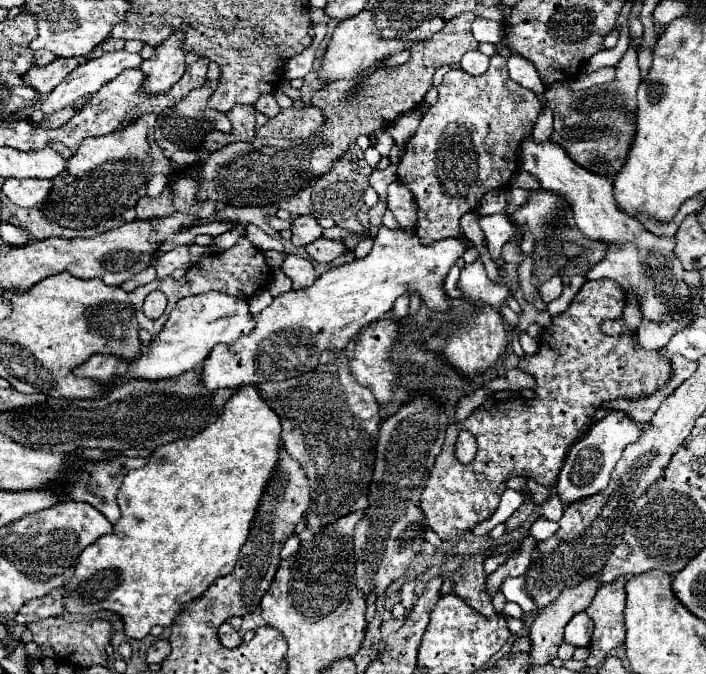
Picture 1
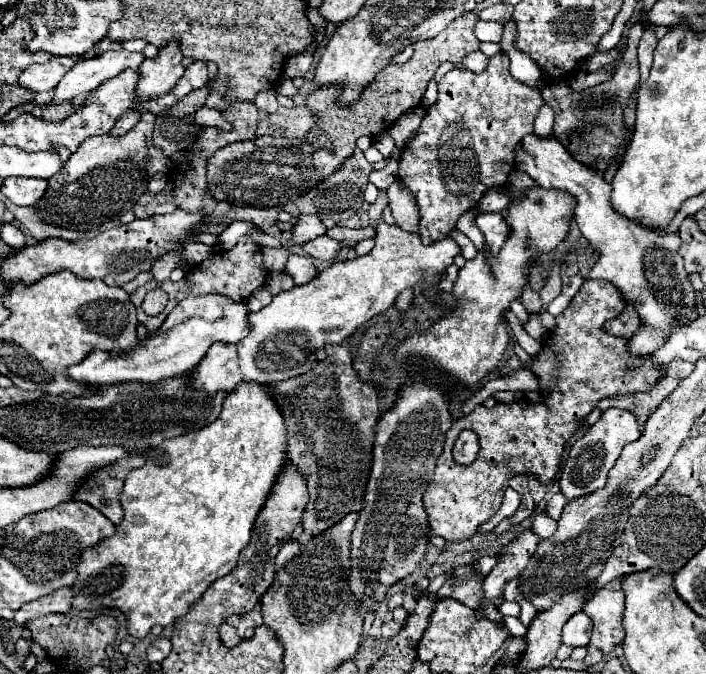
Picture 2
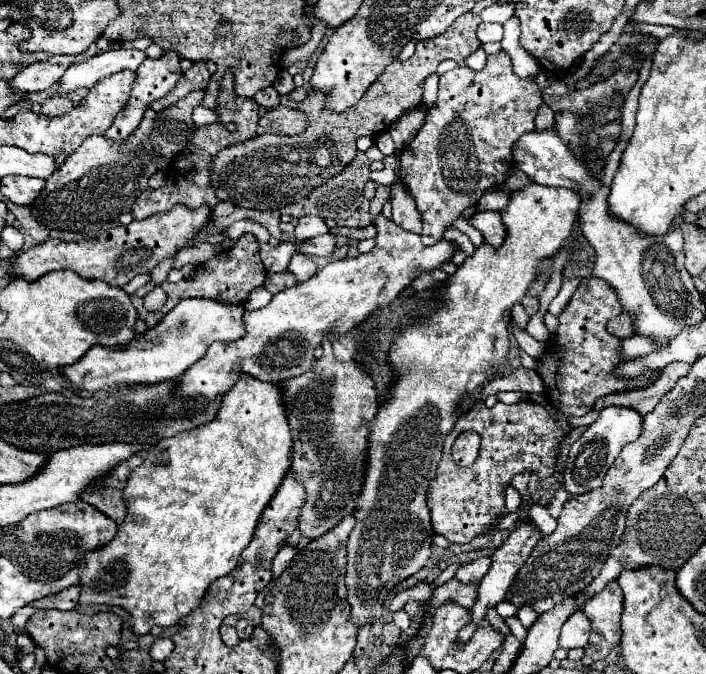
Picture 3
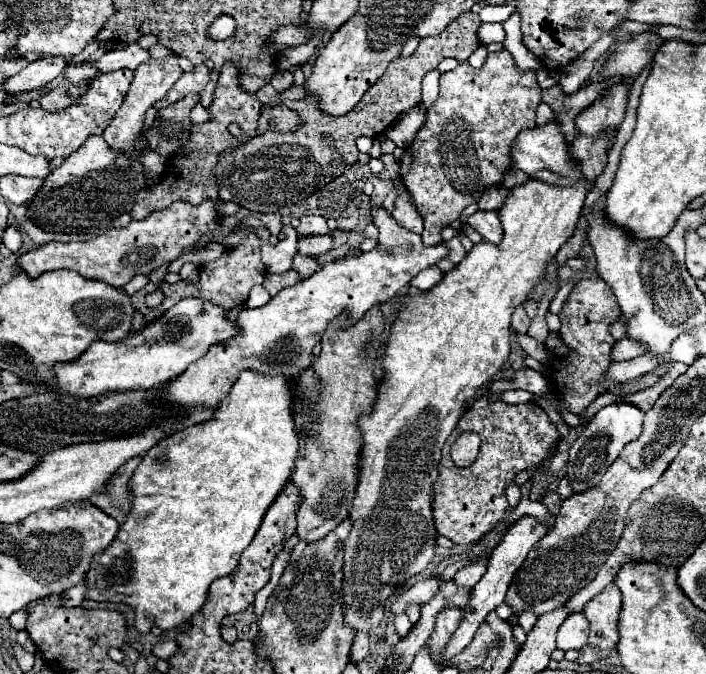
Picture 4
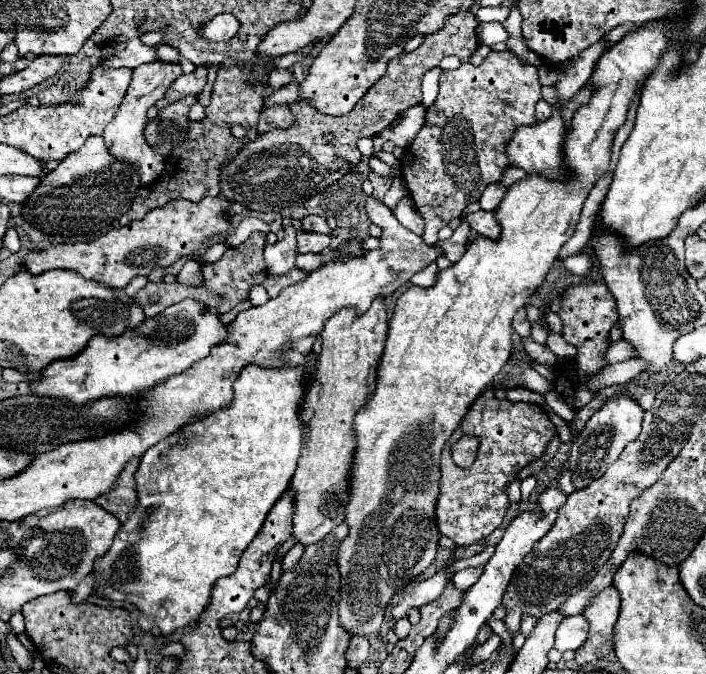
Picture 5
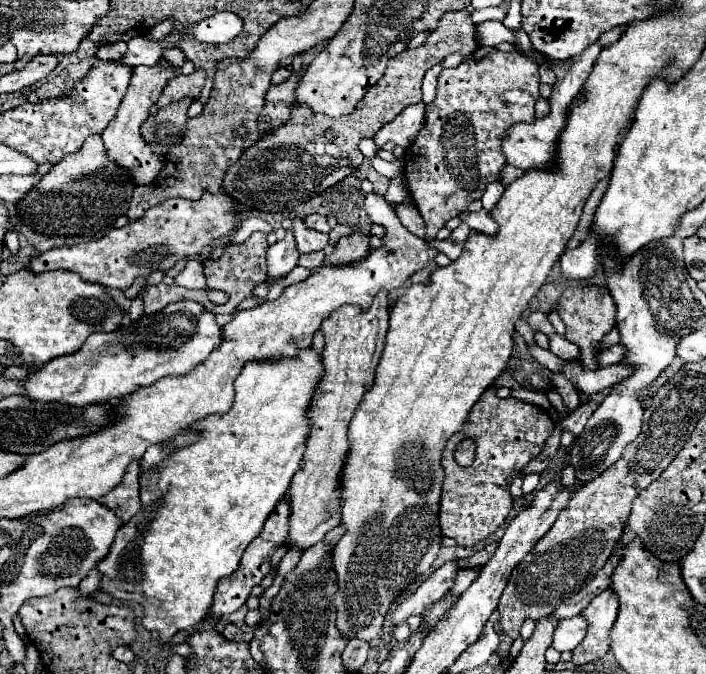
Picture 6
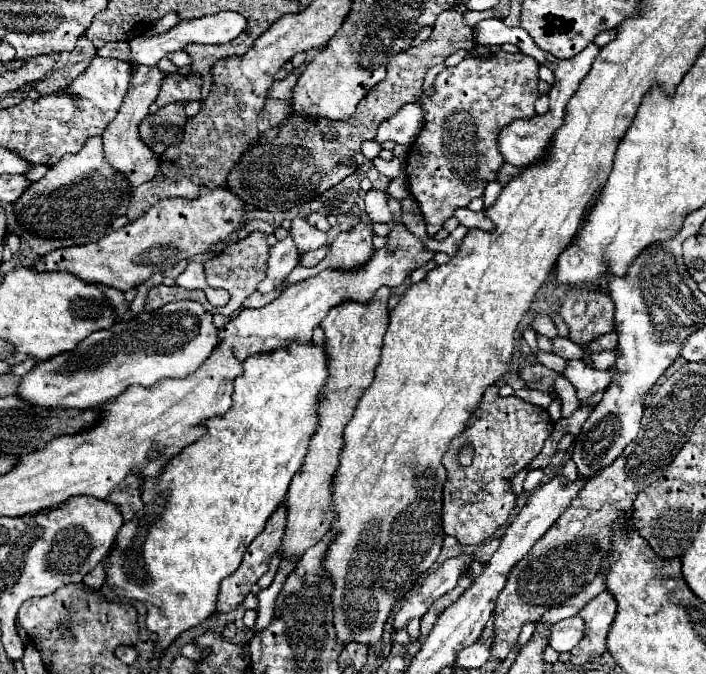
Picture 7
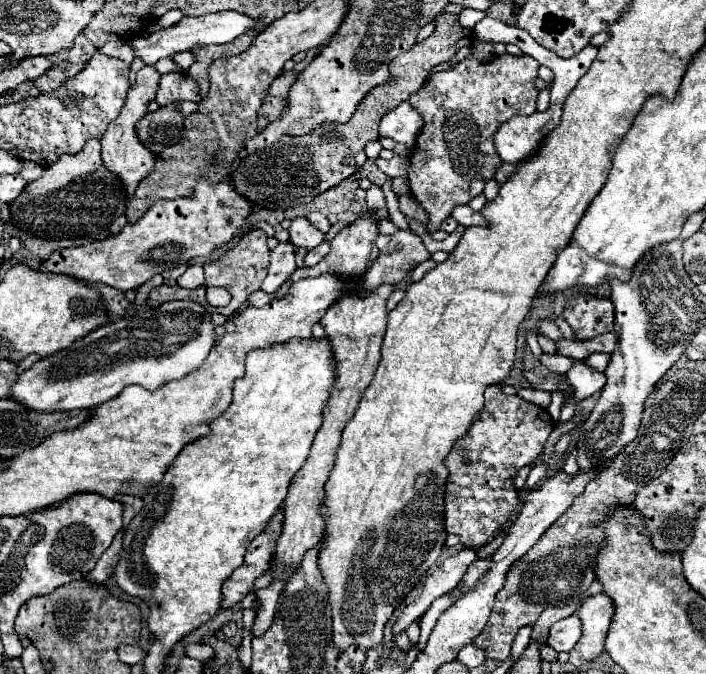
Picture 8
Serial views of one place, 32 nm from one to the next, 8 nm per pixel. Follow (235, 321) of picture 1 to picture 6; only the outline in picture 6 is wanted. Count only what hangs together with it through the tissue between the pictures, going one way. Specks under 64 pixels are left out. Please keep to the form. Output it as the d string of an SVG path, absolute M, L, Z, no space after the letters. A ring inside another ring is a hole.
M182 300L168 304L162 312L144 316L136 324L122 326L116 332L96 332L92 334L84 346L70 356L60 356L44 364L40 370L36 370L28 380L26 380L26 396L32 400L40 402L60 402L60 404L70 404L70 406L88 406L96 402L106 402L106 400L116 400L126 396L126 392L134 392L134 388L144 388L152 386L156 380L164 376L182 376L190 372L196 364L208 358L214 346L220 344L224 332L222 326L216 324L214 312L208 312L202 304L194 300Z

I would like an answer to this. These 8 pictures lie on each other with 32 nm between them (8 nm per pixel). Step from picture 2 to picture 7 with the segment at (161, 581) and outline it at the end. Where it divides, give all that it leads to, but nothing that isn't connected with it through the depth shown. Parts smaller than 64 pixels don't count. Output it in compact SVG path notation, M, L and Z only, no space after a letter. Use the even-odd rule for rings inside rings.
M292 344L290 350L276 350L276 352L268 352L268 354L260 354L260 356L250 356L244 362L244 372L234 380L234 404L232 404L232 408L226 414L222 414L222 416L206 420L206 424L204 424L206 426L206 434L200 440L196 440L194 444L182 448L176 456L172 456L168 460L168 464L162 468L160 476L154 478L156 482L148 484L148 480L152 480L152 478L144 480L144 484L142 484L144 508L130 522L126 522L120 528L120 532L116 536L114 550L112 550L110 558L108 558L108 562L104 564L104 572L106 572L106 584L118 596L130 598L130 600L138 600L138 602L142 602L146 606L146 610L148 610L148 614L146 614L146 628L150 632L158 634L158 652L164 650L166 646L170 646L172 640L178 634L198 626L200 622L204 622L208 616L214 614L220 582L226 576L230 576L240 566L248 544L264 530L266 520L278 508L280 500L284 500L292 476L300 470L300 466L304 462L304 456L306 456L306 450L308 450L308 440L310 440L312 432L316 430L316 410L318 410L318 400L320 400L320 394L324 390L326 380L328 380L326 350L318 348L314 344L304 344L304 346L302 344Z

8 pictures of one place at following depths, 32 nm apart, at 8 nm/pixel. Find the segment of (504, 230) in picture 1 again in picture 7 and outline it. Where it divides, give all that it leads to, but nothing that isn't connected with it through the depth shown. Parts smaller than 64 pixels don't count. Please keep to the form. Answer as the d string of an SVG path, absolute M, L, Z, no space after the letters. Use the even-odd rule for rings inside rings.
M460 208L456 210L456 218L460 220L460 224L468 226L468 228L480 228L480 230L494 230L494 222L490 218L486 218L484 210L480 212L472 212L468 208Z

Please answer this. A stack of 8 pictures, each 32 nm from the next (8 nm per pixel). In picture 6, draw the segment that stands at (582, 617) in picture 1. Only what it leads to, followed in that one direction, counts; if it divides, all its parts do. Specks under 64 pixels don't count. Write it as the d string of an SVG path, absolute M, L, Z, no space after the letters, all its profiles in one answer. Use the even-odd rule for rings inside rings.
M582 616L560 620L558 628L554 630L554 644L552 644L552 648L556 648L558 652L574 650L584 640L586 628L588 628L588 622Z

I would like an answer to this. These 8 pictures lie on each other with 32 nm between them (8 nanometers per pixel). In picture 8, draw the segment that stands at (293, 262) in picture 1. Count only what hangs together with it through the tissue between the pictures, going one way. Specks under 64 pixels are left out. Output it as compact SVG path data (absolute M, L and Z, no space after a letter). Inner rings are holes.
M324 242L324 244L320 244L318 248L310 250L310 252L304 256L304 264L306 264L306 266L314 266L314 264L318 264L318 262L328 254L328 248L330 248L330 244Z

